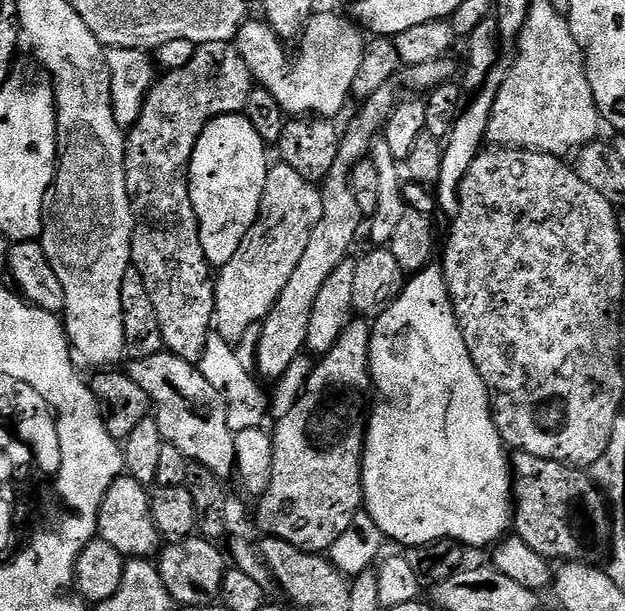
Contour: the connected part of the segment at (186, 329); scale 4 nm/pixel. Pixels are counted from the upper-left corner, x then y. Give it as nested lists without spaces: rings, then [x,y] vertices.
[[[224,42],[197,45],[187,65],[162,75],[155,79],[154,87],[146,95],[140,118],[125,133],[126,181],[130,205],[134,211],[130,259],[133,267],[140,270],[144,286],[148,286],[148,298],[152,298],[152,306],[156,309],[165,351],[197,362],[202,359],[204,346],[212,335],[216,276],[206,260],[204,246],[200,246],[198,219],[190,197],[190,163],[200,134],[215,118],[233,116],[245,109],[252,77],[237,47],[233,43]]]

